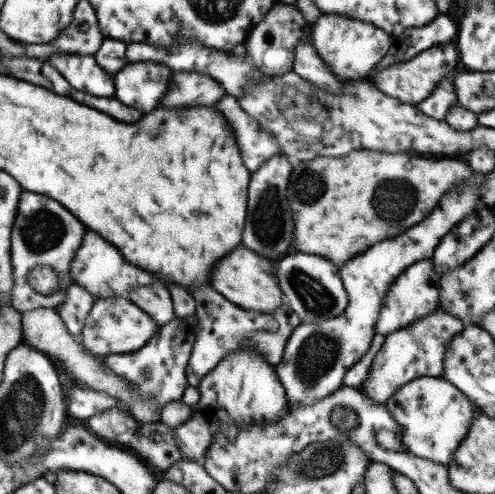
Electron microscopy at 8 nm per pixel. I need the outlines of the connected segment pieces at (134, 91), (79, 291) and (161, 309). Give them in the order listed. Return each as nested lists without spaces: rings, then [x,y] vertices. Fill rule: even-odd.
[[[136,62],[120,70],[116,80],[116,98],[128,106],[150,112],[154,110],[164,92],[168,92],[168,80],[172,70],[156,62]]]
[[[73,283],[66,290],[66,300],[56,308],[56,312],[62,317],[64,326],[72,335],[80,336],[88,313],[94,304],[94,297],[90,291]]]
[[[154,283],[132,288],[129,299],[143,308],[144,312],[147,312],[159,327],[175,317],[170,292],[162,284]]]

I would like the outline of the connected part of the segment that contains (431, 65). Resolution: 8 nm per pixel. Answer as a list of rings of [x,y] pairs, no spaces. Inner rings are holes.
[[[454,41],[440,43],[433,46],[433,48],[420,52],[410,61],[395,63],[384,70],[380,70],[380,72],[376,72],[373,84],[385,95],[398,99],[403,103],[417,105],[432,94],[436,85],[448,76],[448,72],[456,68],[456,64],[460,64],[458,58],[459,53]]]

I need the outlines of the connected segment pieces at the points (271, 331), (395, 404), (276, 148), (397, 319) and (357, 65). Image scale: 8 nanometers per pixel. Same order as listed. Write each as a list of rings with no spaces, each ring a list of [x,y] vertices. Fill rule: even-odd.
[[[210,285],[192,287],[192,295],[196,306],[194,316],[197,318],[198,334],[186,366],[186,379],[188,386],[196,388],[202,377],[218,366],[222,357],[241,346],[246,349],[255,348],[271,365],[280,364],[292,331],[302,322],[286,301],[275,311],[250,311],[226,300]]]
[[[421,376],[398,388],[386,402],[387,410],[400,426],[404,447],[419,458],[450,464],[456,448],[471,428],[475,406],[461,390],[444,377]]]
[[[226,94],[213,106],[219,108],[228,119],[228,125],[232,127],[238,149],[242,153],[242,161],[251,173],[268,158],[284,155],[278,139],[268,129],[260,126],[260,122],[251,114],[246,113],[236,97]]]
[[[431,258],[411,264],[391,284],[386,293],[382,310],[376,321],[376,334],[386,336],[401,328],[410,327],[414,321],[432,313],[439,306],[439,284],[441,275],[436,272]]]
[[[321,13],[318,20],[313,24],[310,42],[334,75],[351,82],[359,82],[365,80],[368,73],[389,52],[392,47],[392,37],[372,23],[336,13]]]

